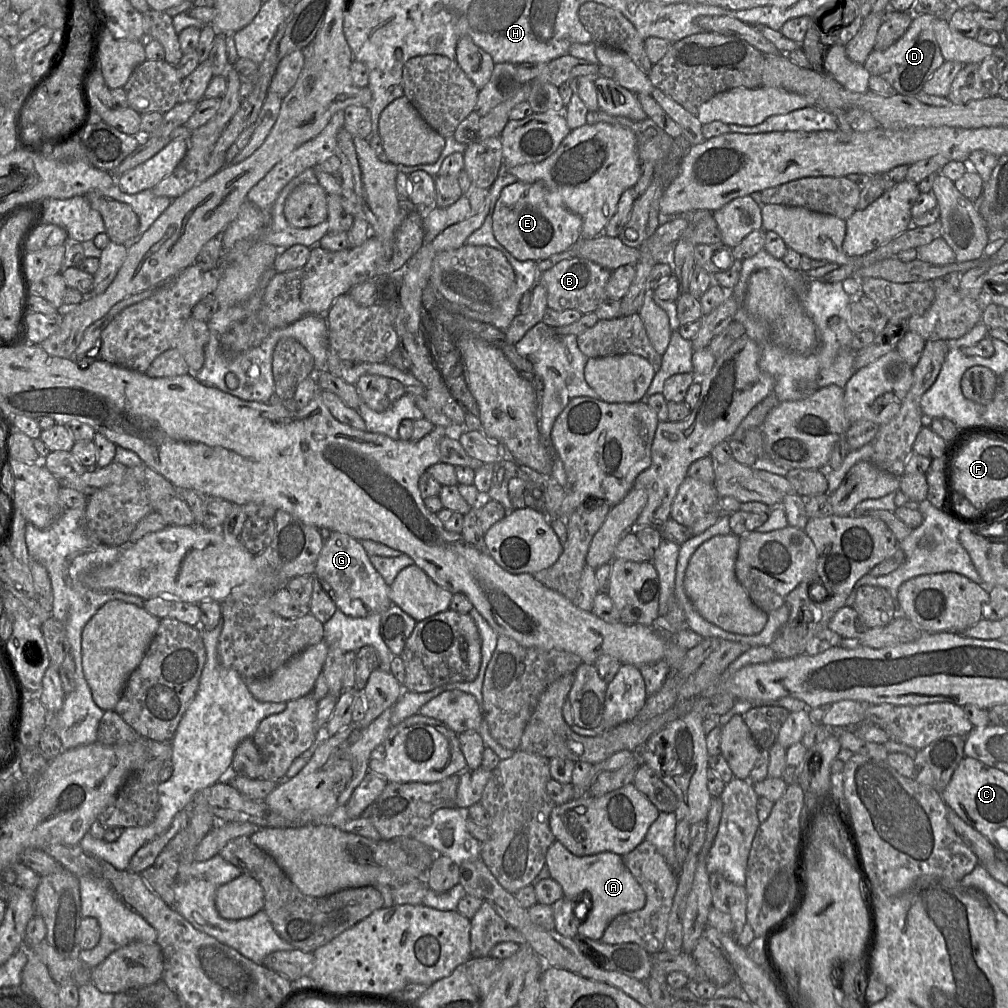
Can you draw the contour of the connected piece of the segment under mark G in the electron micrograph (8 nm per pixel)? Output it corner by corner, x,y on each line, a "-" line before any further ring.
334,532
324,541
313,576
330,592
337,609
349,617
365,618
383,613
392,605
390,586
374,569
360,541
347,534

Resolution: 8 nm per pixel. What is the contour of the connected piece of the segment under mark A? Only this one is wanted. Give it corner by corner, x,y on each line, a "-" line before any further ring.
555,841
546,853
546,863
550,878
559,883
564,897
569,900
591,900
586,918
578,927
578,935
600,940
611,921
620,914
640,910
646,896
625,866
622,856
613,852
602,852
590,856
576,856
559,841

